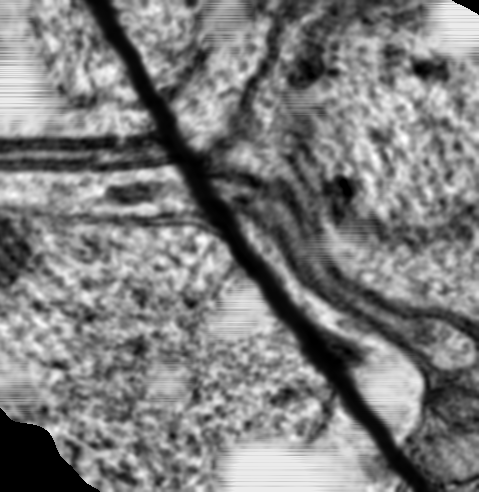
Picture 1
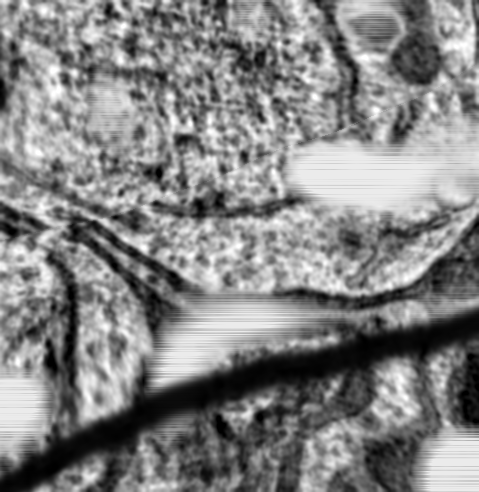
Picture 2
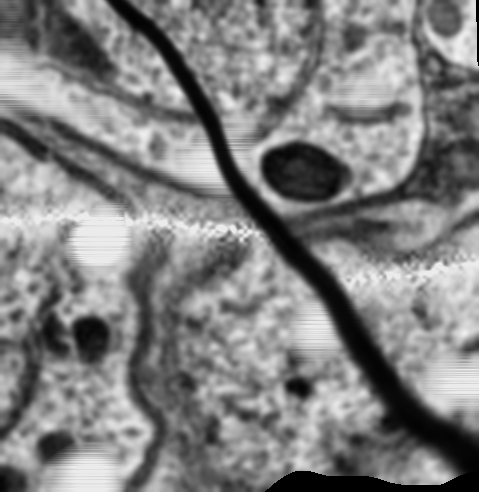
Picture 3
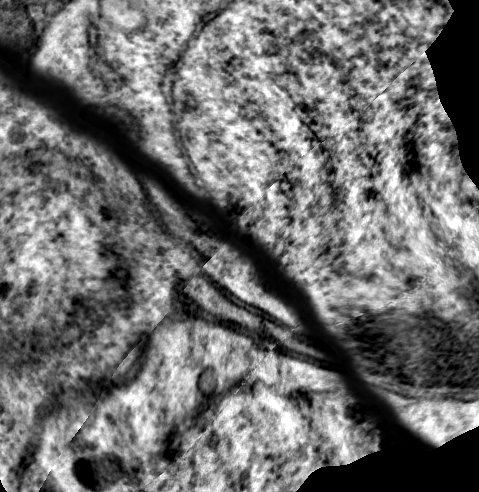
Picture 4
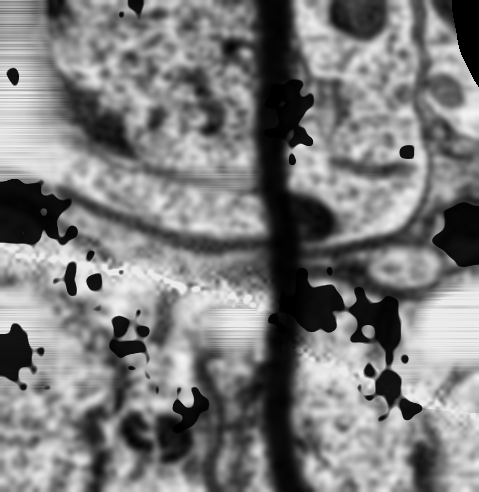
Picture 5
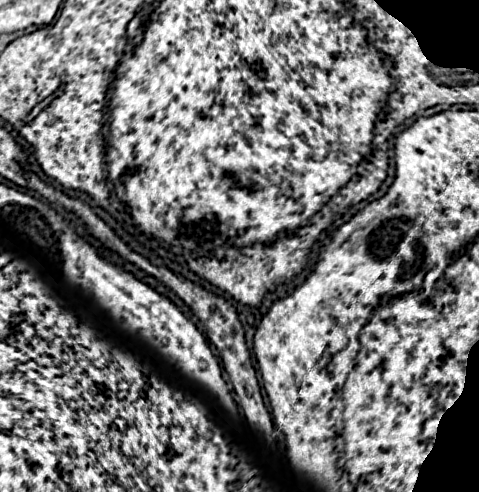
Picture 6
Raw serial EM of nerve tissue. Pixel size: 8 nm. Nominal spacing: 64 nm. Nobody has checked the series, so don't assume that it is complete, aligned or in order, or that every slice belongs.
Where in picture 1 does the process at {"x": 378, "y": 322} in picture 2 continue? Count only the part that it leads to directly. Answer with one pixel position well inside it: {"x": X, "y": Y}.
{"x": 451, "y": 348}

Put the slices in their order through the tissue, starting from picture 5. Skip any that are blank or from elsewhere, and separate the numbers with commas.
5, 6, 3, 1, 4, 2

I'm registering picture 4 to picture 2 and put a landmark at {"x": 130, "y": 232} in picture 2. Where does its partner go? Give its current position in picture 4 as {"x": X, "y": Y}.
{"x": 245, "y": 283}

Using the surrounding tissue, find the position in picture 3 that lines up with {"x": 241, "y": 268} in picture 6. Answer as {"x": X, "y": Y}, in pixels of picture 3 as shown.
{"x": 190, "y": 247}

